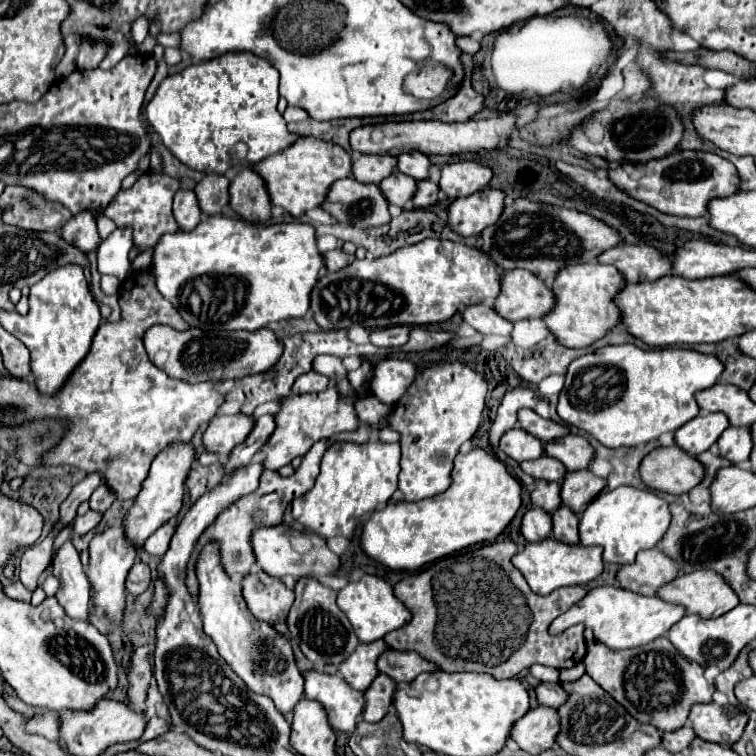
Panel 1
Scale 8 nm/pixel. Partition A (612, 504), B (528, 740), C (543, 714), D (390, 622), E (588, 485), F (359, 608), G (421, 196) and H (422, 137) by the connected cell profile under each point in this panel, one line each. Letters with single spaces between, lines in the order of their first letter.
A
B C
D F
E
G
H

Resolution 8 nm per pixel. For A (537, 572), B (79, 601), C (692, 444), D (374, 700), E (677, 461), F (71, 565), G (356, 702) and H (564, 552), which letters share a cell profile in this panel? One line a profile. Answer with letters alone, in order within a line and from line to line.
A H
B F
C
D
E
G

